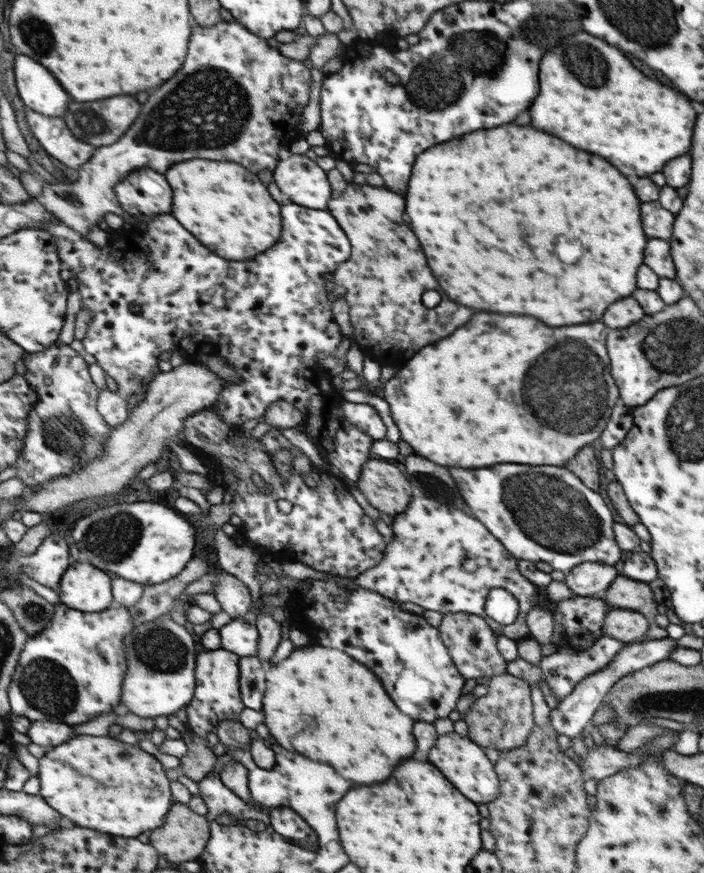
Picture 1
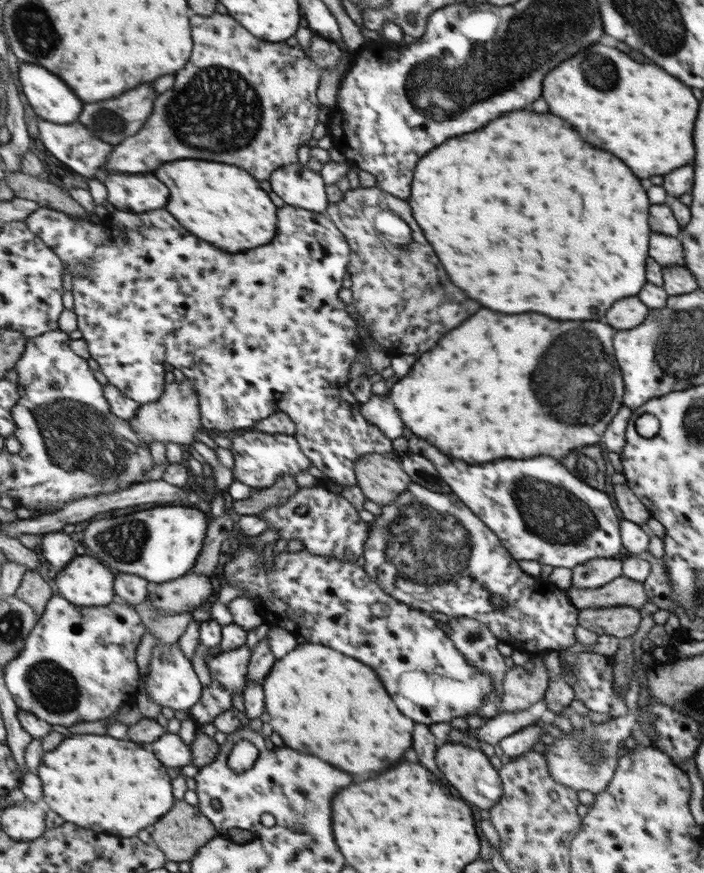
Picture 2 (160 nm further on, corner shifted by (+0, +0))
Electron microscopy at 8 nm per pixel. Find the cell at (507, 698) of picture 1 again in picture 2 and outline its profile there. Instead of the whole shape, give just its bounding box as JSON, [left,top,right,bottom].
[500,655,549,714]

